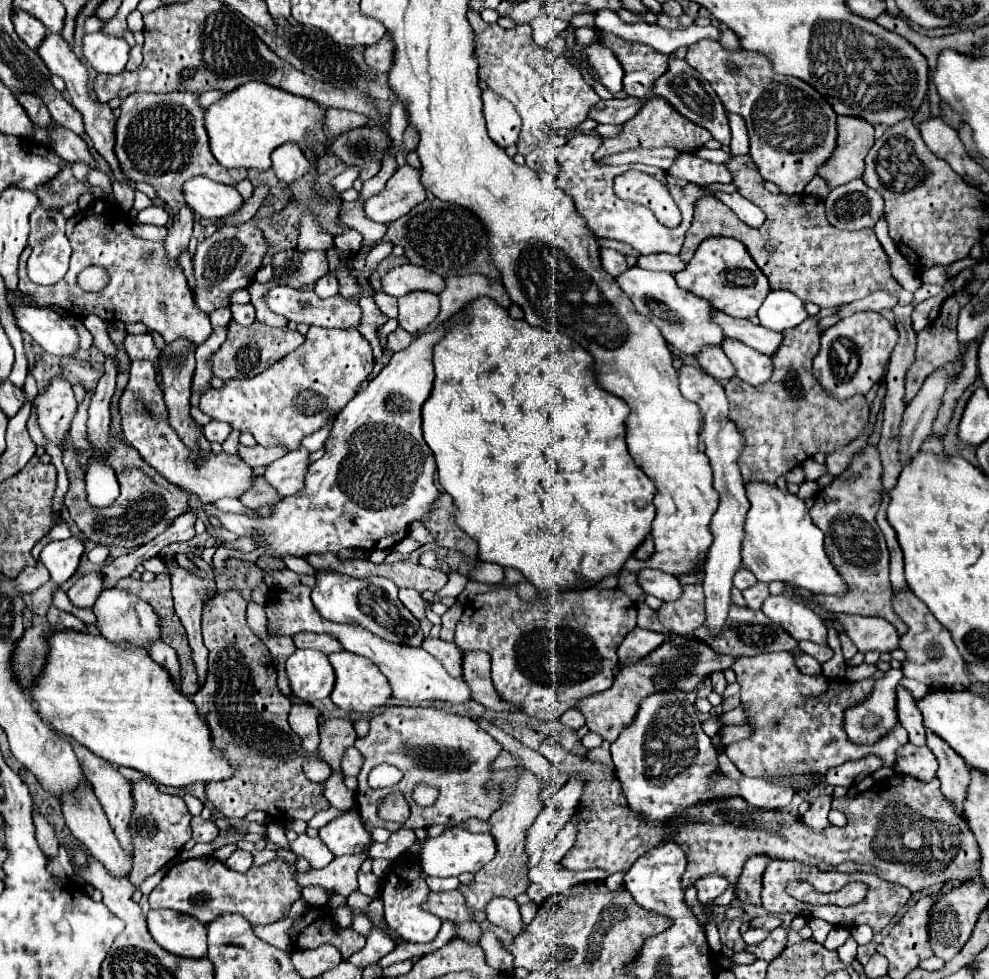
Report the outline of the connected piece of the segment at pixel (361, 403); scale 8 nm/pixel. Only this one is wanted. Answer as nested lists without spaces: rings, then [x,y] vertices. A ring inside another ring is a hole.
[[[458,311],[450,319],[442,321],[434,331],[416,337],[406,349],[394,353],[390,363],[380,371],[380,375],[374,377],[368,383],[368,387],[360,389],[350,403],[346,403],[346,409],[338,413],[334,421],[334,429],[328,441],[324,443],[326,455],[310,465],[306,475],[306,487],[300,493],[282,499],[276,507],[272,507],[272,513],[264,519],[238,515],[238,513],[224,513],[208,503],[204,505],[206,513],[216,515],[224,529],[240,537],[260,535],[262,541],[260,545],[256,545],[256,549],[260,547],[266,549],[260,557],[274,557],[274,559],[284,559],[288,555],[308,557],[312,553],[338,553],[342,549],[374,551],[374,549],[390,549],[396,543],[400,543],[408,535],[408,525],[416,519],[422,519],[430,511],[430,505],[438,499],[438,487],[432,481],[436,465],[430,447],[422,439],[420,409],[432,391],[434,345],[448,333],[454,321],[466,323],[468,317],[464,311]],[[386,405],[396,405],[396,413],[388,411]]]

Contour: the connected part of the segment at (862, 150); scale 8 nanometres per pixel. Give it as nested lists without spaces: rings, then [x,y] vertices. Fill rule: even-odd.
[[[838,117],[838,141],[836,141],[836,149],[830,155],[830,159],[820,165],[817,175],[824,178],[828,183],[828,189],[832,189],[832,185],[842,185],[848,183],[852,179],[862,177],[864,173],[864,157],[870,151],[870,147],[874,145],[874,127],[858,117]]]

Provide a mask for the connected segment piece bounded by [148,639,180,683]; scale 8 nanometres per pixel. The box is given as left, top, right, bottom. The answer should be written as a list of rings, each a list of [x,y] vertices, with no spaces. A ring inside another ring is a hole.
[[[162,639],[160,641],[152,641],[150,643],[150,649],[148,649],[150,657],[154,661],[158,661],[164,669],[168,669],[168,673],[172,675],[172,679],[176,683],[180,683],[180,669],[178,669],[178,659],[176,659],[176,653],[170,645],[166,645]]]

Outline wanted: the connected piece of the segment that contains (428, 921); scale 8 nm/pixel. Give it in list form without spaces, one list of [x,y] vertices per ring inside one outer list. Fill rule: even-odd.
[[[398,861],[394,871],[382,883],[384,919],[408,943],[432,941],[436,937],[436,933],[440,931],[442,921],[436,915],[432,915],[428,911],[422,911],[422,907],[420,907],[426,901],[428,893],[430,893],[430,889],[426,885],[426,875],[424,875],[424,871],[422,871],[422,867],[418,863]]]

